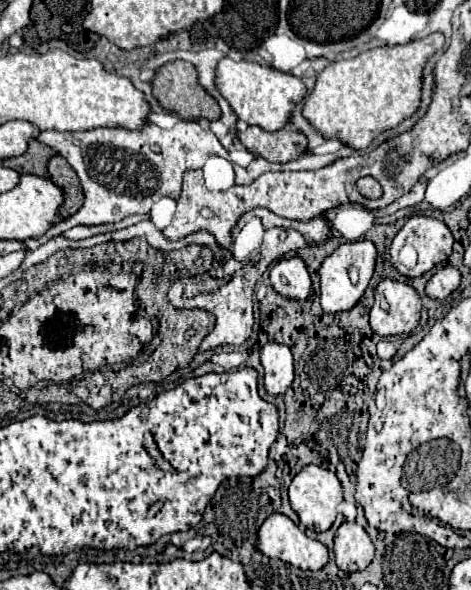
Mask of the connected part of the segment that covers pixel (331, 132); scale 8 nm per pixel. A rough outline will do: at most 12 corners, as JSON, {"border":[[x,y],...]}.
{"border":[[443,33],[329,63],[303,105],[365,149],[415,113]]}

